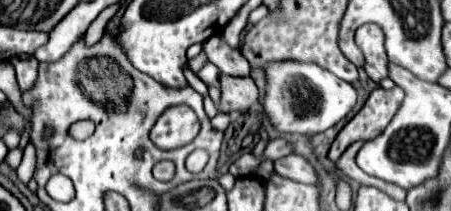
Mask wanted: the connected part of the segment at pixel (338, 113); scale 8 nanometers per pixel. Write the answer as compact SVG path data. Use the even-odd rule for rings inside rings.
M273 62L273 66L265 66L263 72L265 72L263 112L273 124L273 128L283 134L313 136L325 132L327 128L335 126L339 120L343 120L357 102L357 92L349 82L337 78L333 72L325 70L323 66L317 66L315 62Z

